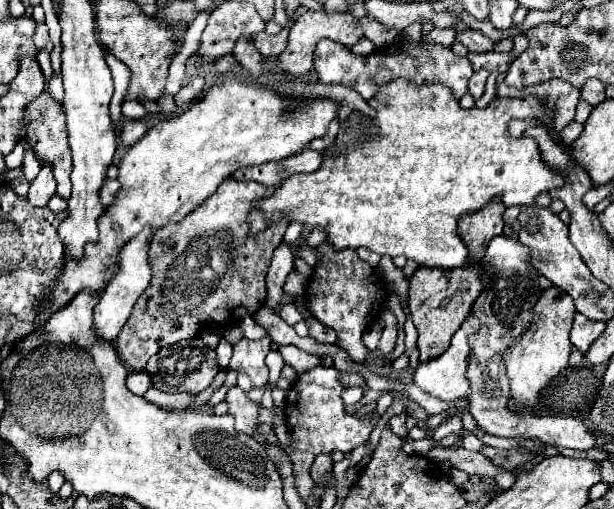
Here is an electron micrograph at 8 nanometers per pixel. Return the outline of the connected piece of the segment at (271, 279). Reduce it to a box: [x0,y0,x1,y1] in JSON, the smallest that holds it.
[266,243,294,309]

